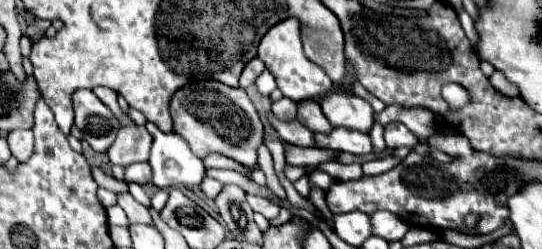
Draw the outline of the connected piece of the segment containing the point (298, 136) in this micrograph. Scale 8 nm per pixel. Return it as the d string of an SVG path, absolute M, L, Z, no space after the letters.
M270 115L270 121L274 125L274 129L280 133L280 137L292 145L298 147L314 147L314 139L312 139L312 131L306 129L300 121L278 121L274 115Z

